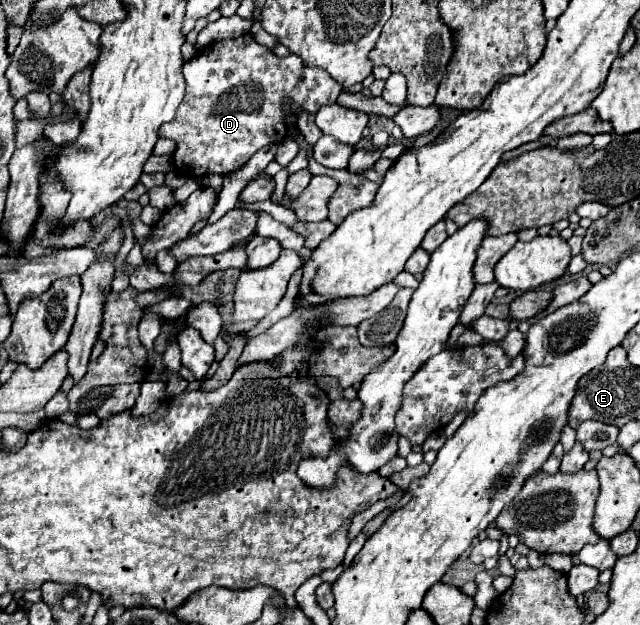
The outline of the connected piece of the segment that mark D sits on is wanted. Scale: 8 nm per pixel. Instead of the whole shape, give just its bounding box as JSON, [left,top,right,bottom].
[160,34,342,178]

